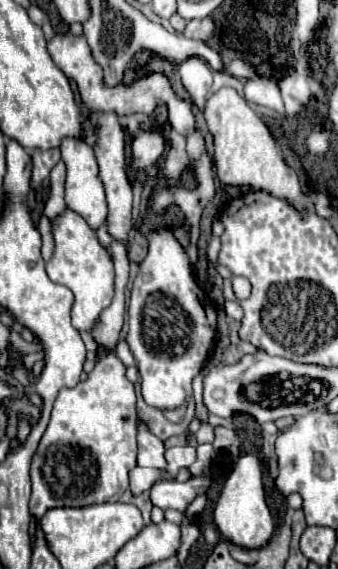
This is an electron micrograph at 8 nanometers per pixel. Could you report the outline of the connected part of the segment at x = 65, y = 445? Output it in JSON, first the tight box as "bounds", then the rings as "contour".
{"bounds":[30,353,136,519],"contour":[[[110,353],[98,359],[86,381],[76,387],[66,387],[58,393],[52,419],[40,439],[38,451],[32,457],[32,499],[30,511],[38,519],[46,509],[58,505],[92,505],[120,497],[128,489],[128,473],[136,467],[136,395],[134,385],[126,379],[126,367]]]}

